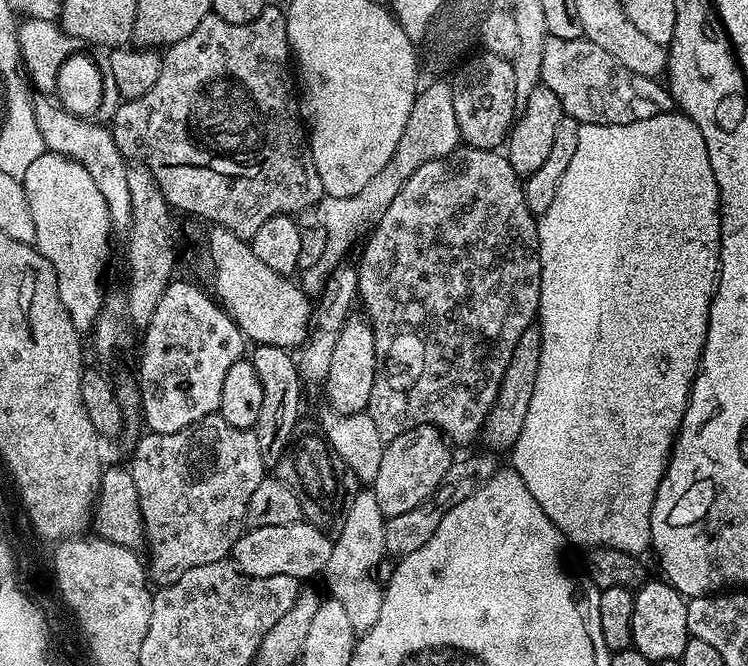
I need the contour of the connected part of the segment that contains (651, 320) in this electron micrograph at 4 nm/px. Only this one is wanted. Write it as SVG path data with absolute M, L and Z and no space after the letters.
M679 110L663 112L654 118L646 118L629 124L582 124L578 130L578 147L574 150L574 158L570 158L570 166L566 166L566 174L562 174L562 182L558 182L558 194L554 194L554 202L550 202L550 210L539 213L538 242L540 243L540 311L538 327L540 330L541 350L538 358L538 372L534 381L534 394L530 397L530 410L526 410L526 422L515 433L516 445L512 448L511 467L526 482L526 490L534 494L538 506L546 510L550 522L558 526L558 530L569 541L585 544L585 549L613 548L626 550L631 556L647 553L652 547L652 531L650 530L650 514L654 506L654 498L658 494L658 486L668 469L668 457L672 455L672 443L680 432L680 423L688 405L688 395L692 392L692 381L696 378L696 370L700 366L700 356L704 352L706 330L708 329L708 311L712 305L712 293L716 291L716 277L720 275L720 191L714 178L714 170L710 166L710 154L706 150L706 138L702 138L702 130L694 126L689 116Z

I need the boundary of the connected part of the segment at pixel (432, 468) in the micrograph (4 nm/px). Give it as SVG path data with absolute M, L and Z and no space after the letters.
M419 424L385 443L378 478L370 481L370 490L378 498L378 510L385 518L406 514L406 510L418 506L440 485L454 459L451 450L444 433L433 424Z

